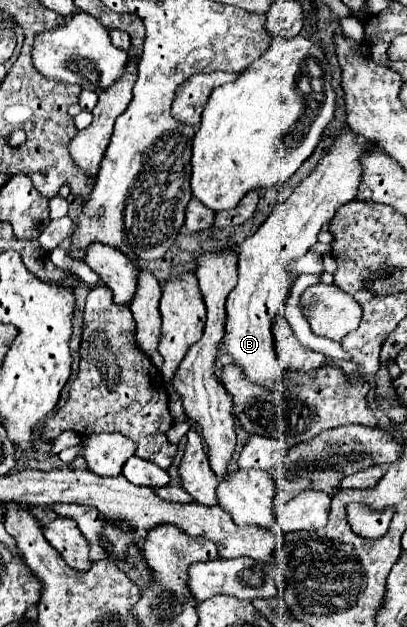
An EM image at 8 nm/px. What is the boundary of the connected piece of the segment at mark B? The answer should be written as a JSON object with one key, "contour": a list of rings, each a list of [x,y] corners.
{"contour":[[[350,130],[338,136],[314,172],[304,178],[284,202],[274,206],[264,224],[238,248],[238,284],[226,302],[226,334],[222,338],[222,348],[250,382],[266,386],[266,390],[290,386],[290,382],[284,382],[288,370],[278,364],[272,336],[274,316],[280,314],[294,284],[294,278],[286,274],[286,266],[310,252],[318,242],[322,226],[332,220],[340,206],[354,200],[362,174],[358,156],[368,148],[372,148],[372,144]]]}

